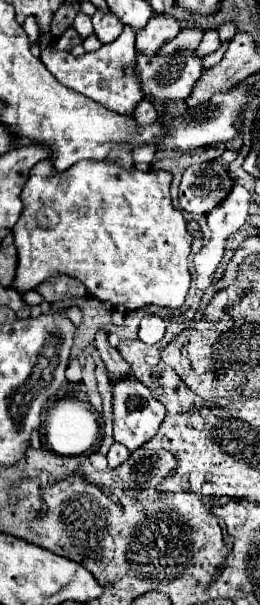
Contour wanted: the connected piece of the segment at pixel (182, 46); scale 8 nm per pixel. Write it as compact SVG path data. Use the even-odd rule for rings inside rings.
M186 28L186 30L182 30L174 40L170 40L168 44L164 44L158 54L172 54L172 52L178 52L178 50L190 50L190 52L192 52L192 50L196 50L196 46L200 44L202 36L204 36L204 34L202 34L200 30Z

